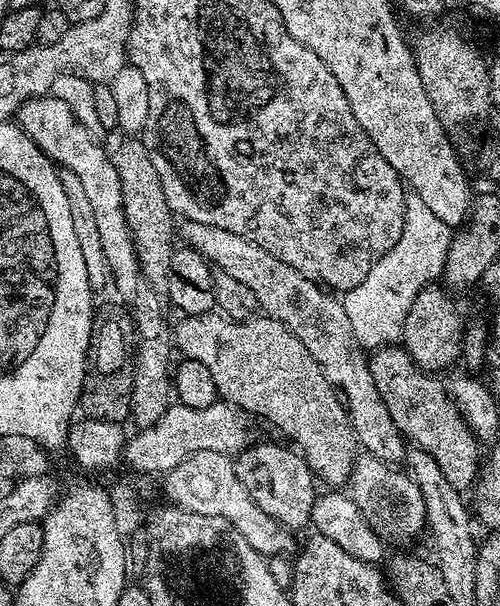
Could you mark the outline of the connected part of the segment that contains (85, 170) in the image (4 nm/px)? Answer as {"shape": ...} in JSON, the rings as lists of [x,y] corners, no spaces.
{"shape":[[[52,94],[40,95],[36,99],[26,101],[18,112],[18,126],[26,132],[42,149],[53,163],[61,168],[68,168],[82,181],[84,192],[90,197],[94,218],[98,223],[99,236],[102,239],[102,249],[111,271],[111,282],[125,297],[131,297],[138,289],[139,261],[128,231],[126,217],[123,215],[122,184],[118,177],[118,169],[112,163],[112,156],[108,151],[100,148],[97,136],[85,129],[70,113],[70,105],[61,99],[55,99]]]}

